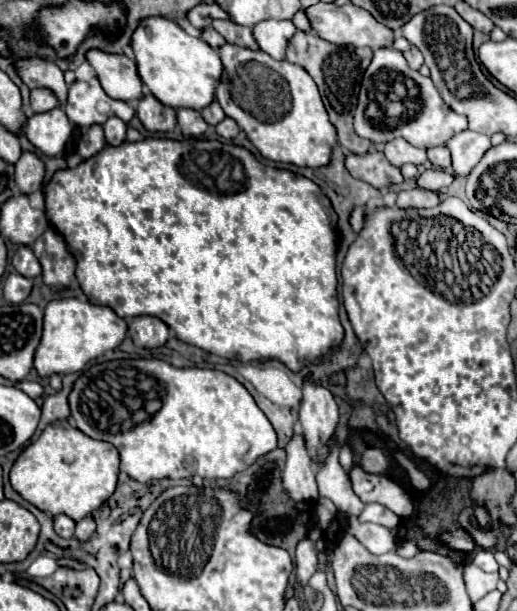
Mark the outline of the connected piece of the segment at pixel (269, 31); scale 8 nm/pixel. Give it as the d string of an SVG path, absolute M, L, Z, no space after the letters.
M265 20L253 28L255 40L259 42L261 50L275 60L285 60L285 48L295 32L297 28L289 20Z

